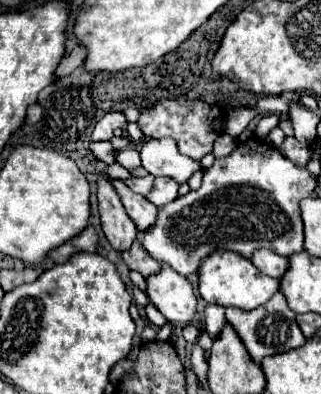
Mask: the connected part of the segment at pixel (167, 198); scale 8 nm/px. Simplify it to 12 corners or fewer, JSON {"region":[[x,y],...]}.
{"region":[[156,177],[146,197],[152,205],[174,201],[178,183],[168,177]]}

